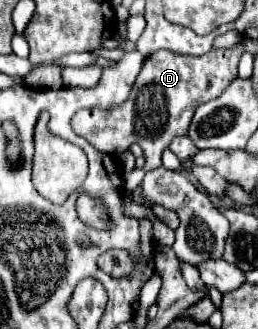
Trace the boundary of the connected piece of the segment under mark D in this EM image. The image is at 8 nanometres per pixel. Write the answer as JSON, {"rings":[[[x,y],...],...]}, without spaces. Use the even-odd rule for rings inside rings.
{"rings":[[[241,43],[235,49],[217,49],[201,57],[179,55],[165,49],[151,53],[149,57],[145,57],[145,63],[141,67],[141,73],[137,75],[127,105],[109,111],[81,111],[77,117],[73,117],[73,129],[77,135],[85,137],[93,147],[109,155],[119,155],[133,143],[137,143],[143,149],[147,159],[145,166],[123,173],[125,190],[134,191],[147,171],[161,167],[161,155],[169,147],[169,143],[179,135],[187,135],[195,109],[219,97],[237,77],[237,61],[241,53]]]}

